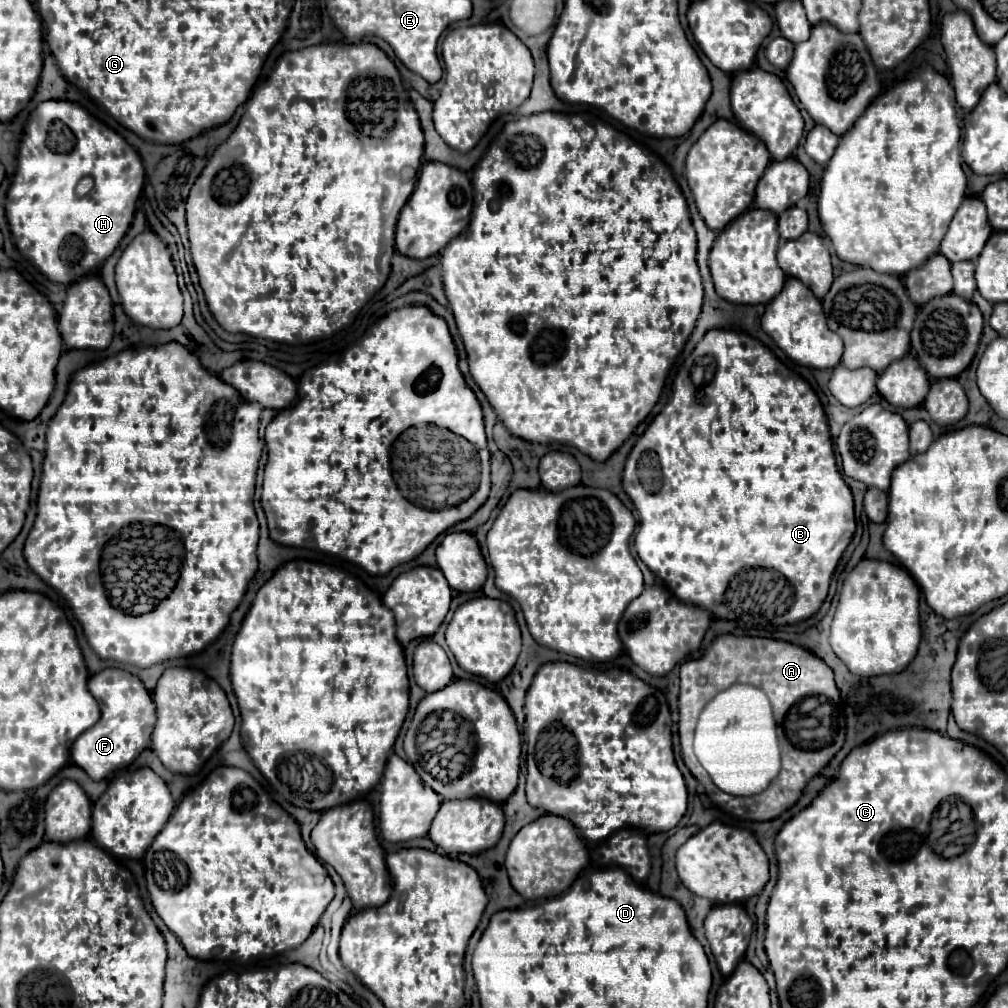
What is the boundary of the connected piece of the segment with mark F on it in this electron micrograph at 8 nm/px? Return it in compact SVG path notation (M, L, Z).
M105 668L89 678L89 692L101 708L99 722L85 730L71 746L71 760L93 780L103 780L111 772L129 766L145 748L155 726L155 704L143 682L119 668Z

